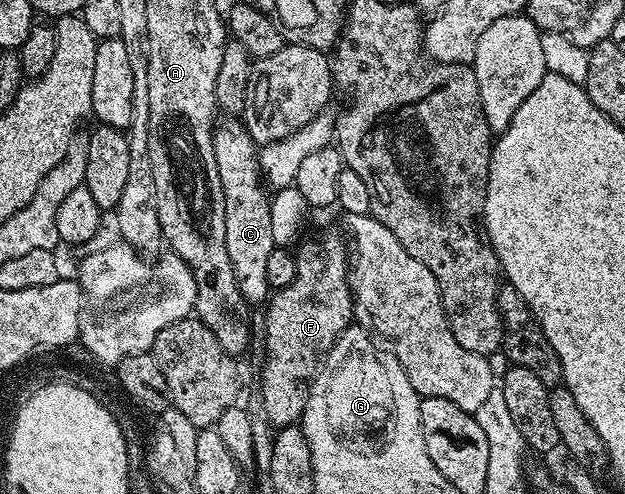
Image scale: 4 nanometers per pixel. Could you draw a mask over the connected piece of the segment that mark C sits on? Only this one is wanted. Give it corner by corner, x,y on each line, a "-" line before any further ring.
239,119
214,127
213,149
216,152
217,172
225,201
225,246
229,262
236,276
237,287
251,307
262,306
272,292
265,271
269,267
269,251
276,249
270,219
271,197
264,188
265,182
259,171
259,155
247,127

